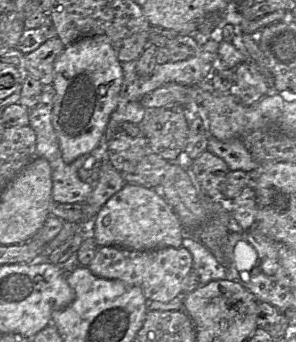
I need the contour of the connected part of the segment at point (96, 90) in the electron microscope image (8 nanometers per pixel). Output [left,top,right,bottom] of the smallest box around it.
[52,36,123,162]

